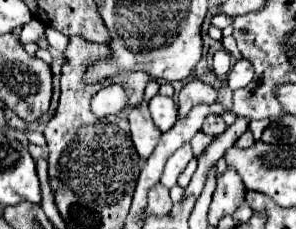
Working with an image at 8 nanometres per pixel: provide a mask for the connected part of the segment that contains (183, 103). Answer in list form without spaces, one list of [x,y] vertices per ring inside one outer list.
[[[192,79],[190,83],[186,83],[178,95],[178,117],[188,115],[192,107],[200,105],[200,103],[214,103],[216,101],[216,91],[214,87]]]

